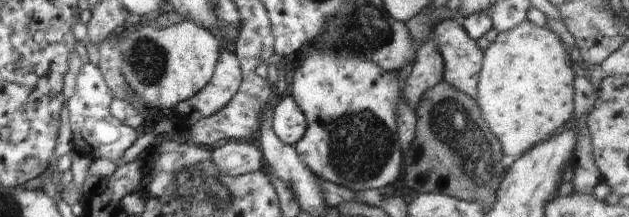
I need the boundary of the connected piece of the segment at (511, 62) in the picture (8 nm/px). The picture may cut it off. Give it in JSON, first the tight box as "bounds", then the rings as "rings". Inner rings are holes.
{"bounds":[477,19,574,159],"rings":[[[528,19],[516,28],[499,32],[496,39],[483,52],[483,64],[477,84],[477,103],[494,136],[499,140],[504,155],[514,159],[522,156],[535,144],[546,140],[564,128],[572,118],[574,105],[574,78],[569,49],[565,48],[556,31],[537,26]]]}

